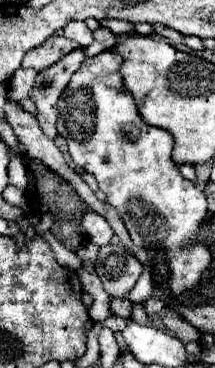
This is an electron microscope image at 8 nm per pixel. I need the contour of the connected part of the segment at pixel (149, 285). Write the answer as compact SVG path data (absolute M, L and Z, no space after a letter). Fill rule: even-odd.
M144 269L140 278L132 289L132 295L128 297L132 303L140 303L140 301L146 301L148 297L152 297L152 291L154 291L154 281L150 277L150 271Z

